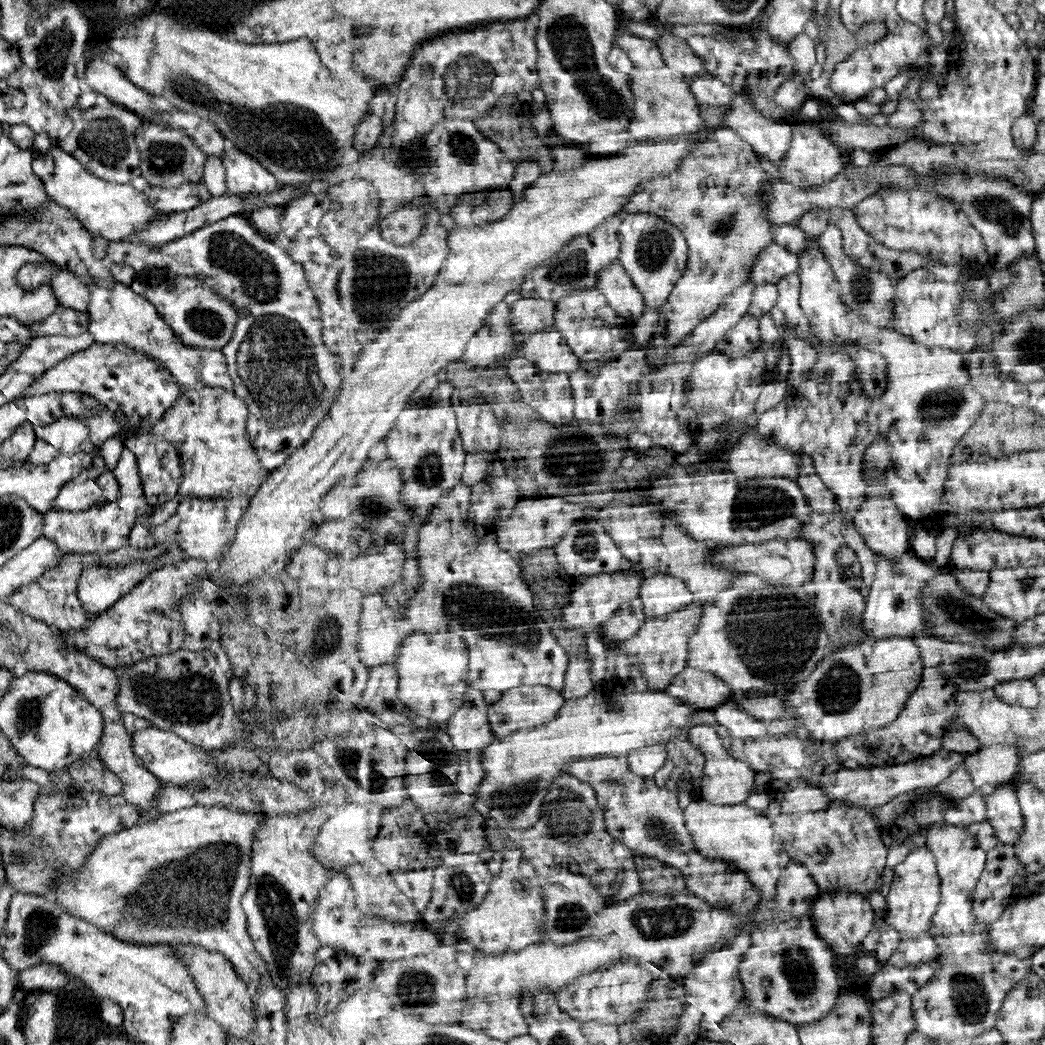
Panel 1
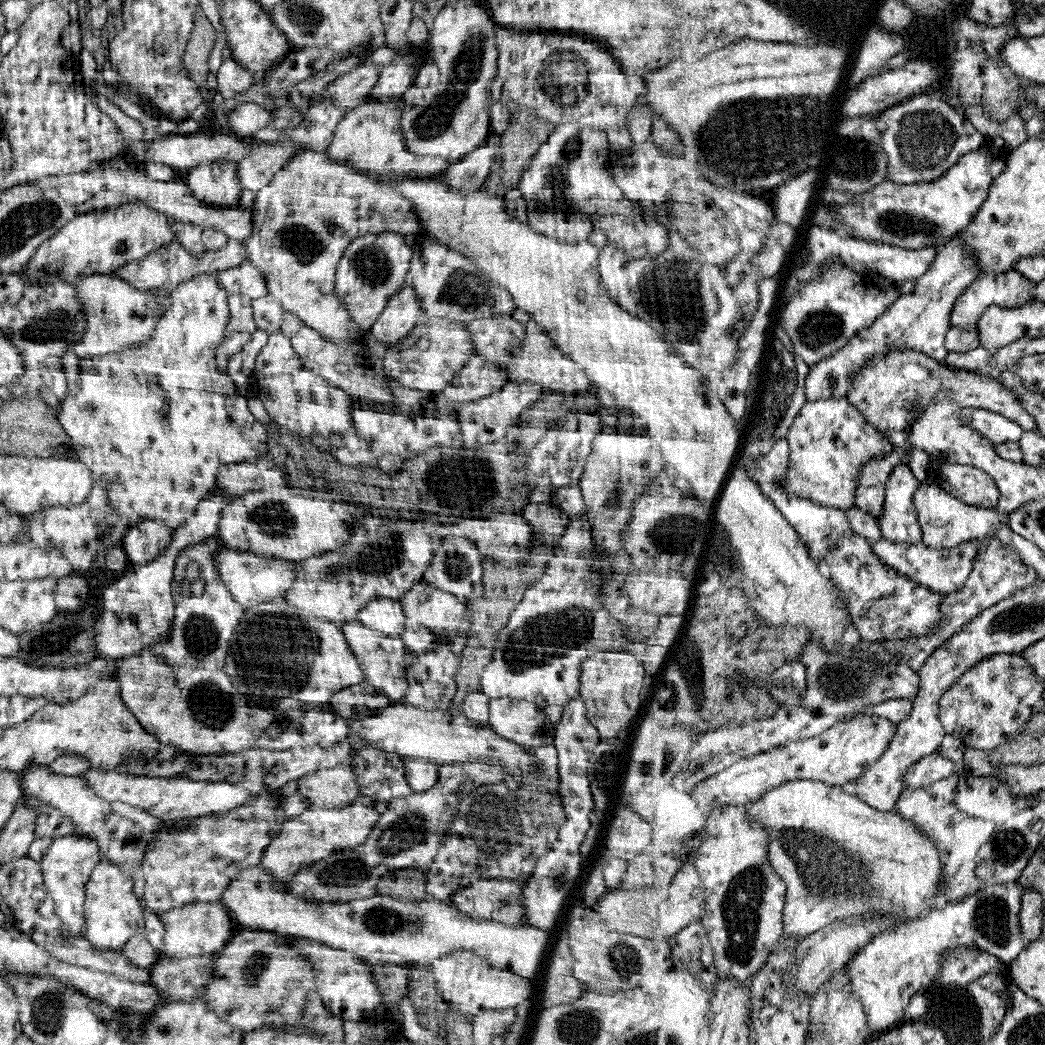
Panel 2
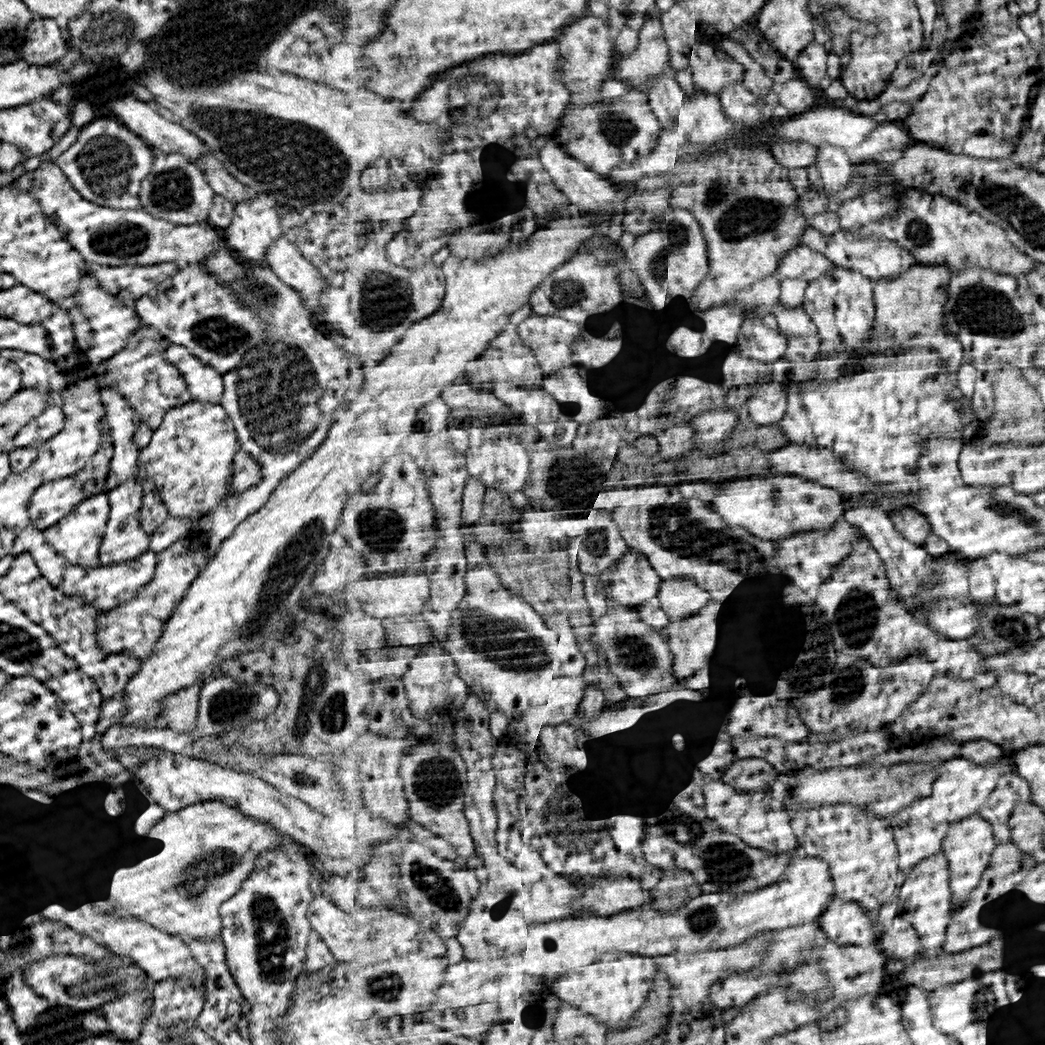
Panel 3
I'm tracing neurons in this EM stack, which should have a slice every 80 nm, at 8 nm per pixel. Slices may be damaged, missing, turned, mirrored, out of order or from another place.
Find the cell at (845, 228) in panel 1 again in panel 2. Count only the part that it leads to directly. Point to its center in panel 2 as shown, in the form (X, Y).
(167, 266)

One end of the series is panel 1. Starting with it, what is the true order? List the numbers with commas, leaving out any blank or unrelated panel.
1, 2, 3

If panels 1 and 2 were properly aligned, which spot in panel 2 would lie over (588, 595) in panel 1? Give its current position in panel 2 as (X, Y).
(458, 614)

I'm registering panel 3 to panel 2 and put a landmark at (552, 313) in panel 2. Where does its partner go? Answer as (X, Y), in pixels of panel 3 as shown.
(494, 316)

